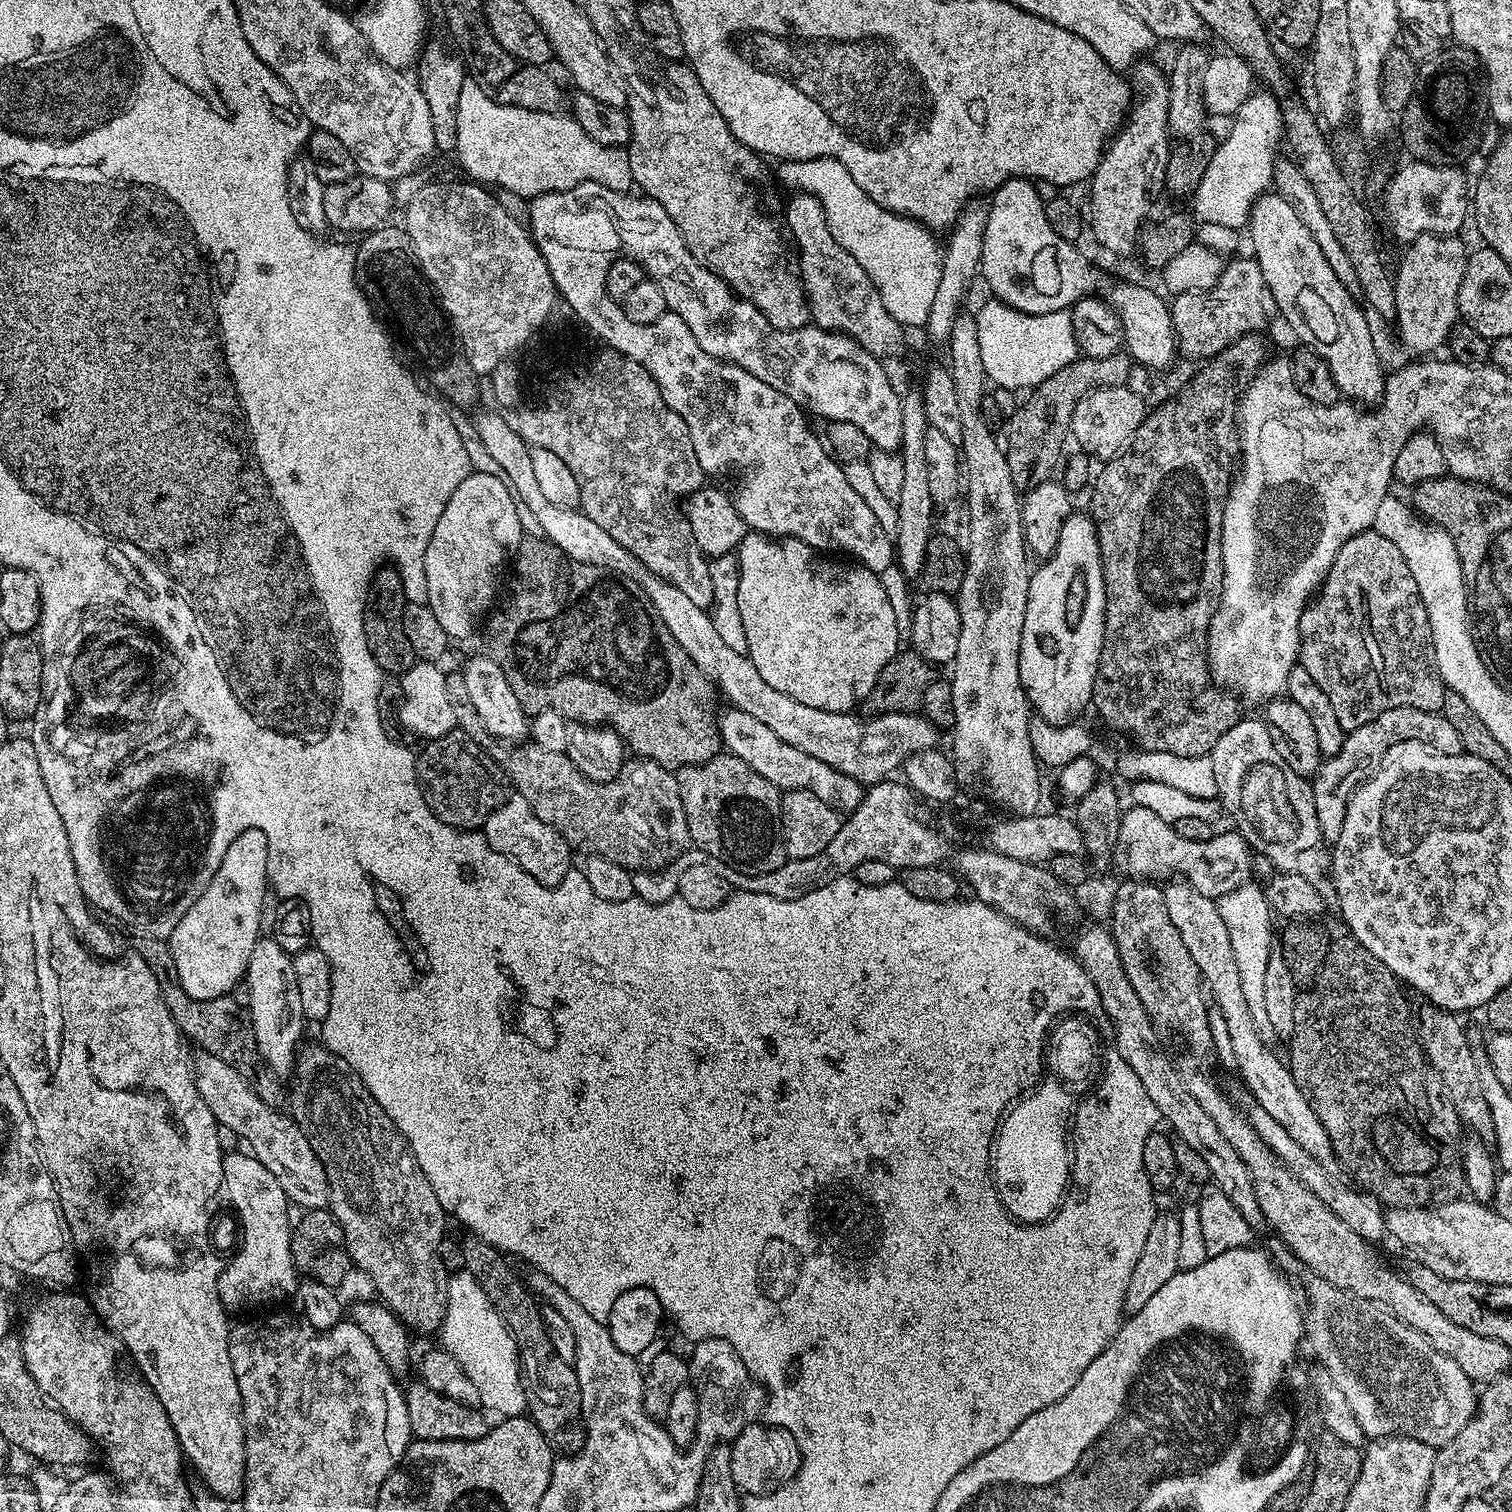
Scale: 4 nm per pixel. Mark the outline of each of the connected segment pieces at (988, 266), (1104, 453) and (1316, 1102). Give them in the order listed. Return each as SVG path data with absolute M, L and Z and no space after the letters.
M1027 178L1007 180L991 193L992 205L986 208L985 234L979 275L988 283L993 297L1001 304L1008 304L1026 314L1050 314L1071 309L1077 300L1093 295L1100 284L1100 276L1092 269L1092 264L1076 249L1071 240L1062 239L1047 221L1044 204L1035 194L1033 181Z
M1127 387L1094 389L1076 404L1070 436L1080 443L1077 444L1079 451L1096 460L1100 459L1100 462L1107 462L1127 448L1138 426L1142 426L1145 415L1146 407L1142 396L1132 393Z
M1351 934L1343 935L1337 940L1335 937L1329 943L1326 958L1311 981L1311 984L1313 983L1312 989L1309 992L1301 991L1297 995L1294 1006L1294 1030L1290 1037L1292 1049L1289 1050L1288 1056L1286 1055L1286 1063L1292 1070L1294 1082L1298 1082L1298 1086L1310 1102L1314 1114L1318 1114L1322 1126L1326 1126L1326 1134L1330 1134L1330 1142L1339 1163L1345 1164L1358 1180L1356 1182L1376 1196L1378 1200L1396 1208L1427 1208L1461 1199L1466 1192L1461 1157L1458 1152L1456 1154L1452 1146L1441 1146L1437 1143L1433 1137L1429 1136L1426 1127L1428 1119L1428 1091L1424 1085L1426 1057L1423 1048L1420 1047L1417 1029L1414 1027L1414 1016L1408 1013L1408 1000L1404 997L1405 989L1402 987L1401 981L1397 980L1396 975L1382 961L1374 958L1374 954L1370 954L1370 950L1366 950L1366 946L1359 944Z

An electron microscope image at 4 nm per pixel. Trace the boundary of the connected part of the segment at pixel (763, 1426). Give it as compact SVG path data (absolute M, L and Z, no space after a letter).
M767 1422L745 1426L730 1447L730 1474L741 1493L749 1496L765 1496L787 1484L800 1469L800 1451L794 1438L785 1428L777 1428Z

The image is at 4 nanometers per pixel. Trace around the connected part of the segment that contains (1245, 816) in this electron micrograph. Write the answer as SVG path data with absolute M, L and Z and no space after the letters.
M1260 718L1259 720L1237 719L1236 725L1226 730L1222 738L1218 738L1210 755L1217 782L1218 800L1224 803L1225 810L1232 815L1232 820L1236 823L1233 824L1235 831L1244 837L1249 849L1253 853L1261 852L1273 864L1273 869L1302 874L1302 878L1306 878L1306 882L1310 882L1310 886L1318 890L1324 901L1335 901L1336 887L1332 884L1330 875L1332 858L1324 832L1320 828L1316 803L1312 797L1312 785L1305 777L1296 774L1274 750L1267 723Z

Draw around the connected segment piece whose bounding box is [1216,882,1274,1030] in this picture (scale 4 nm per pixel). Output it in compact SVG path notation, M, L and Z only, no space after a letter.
M1242 883L1234 890L1222 894L1216 900L1216 905L1218 914L1222 914L1222 922L1226 922L1226 931L1230 933L1230 946L1234 950L1234 963L1238 966L1246 1006L1250 1006L1250 1014L1254 1014L1254 1022L1259 1028L1267 1030L1270 1022L1266 1015L1263 989L1266 962L1270 962L1270 954L1274 951L1274 913L1268 907L1263 887L1259 883L1252 883Z

